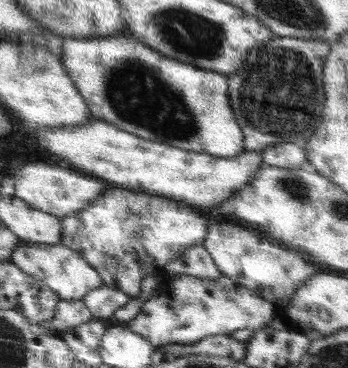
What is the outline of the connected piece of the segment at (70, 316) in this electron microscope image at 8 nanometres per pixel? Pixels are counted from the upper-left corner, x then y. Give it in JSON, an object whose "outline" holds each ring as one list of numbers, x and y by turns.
{"outline":[[60,300,56,305,54,316,40,323,39,327,46,336,63,339,63,335,71,328,83,325,93,318,82,300]]}

